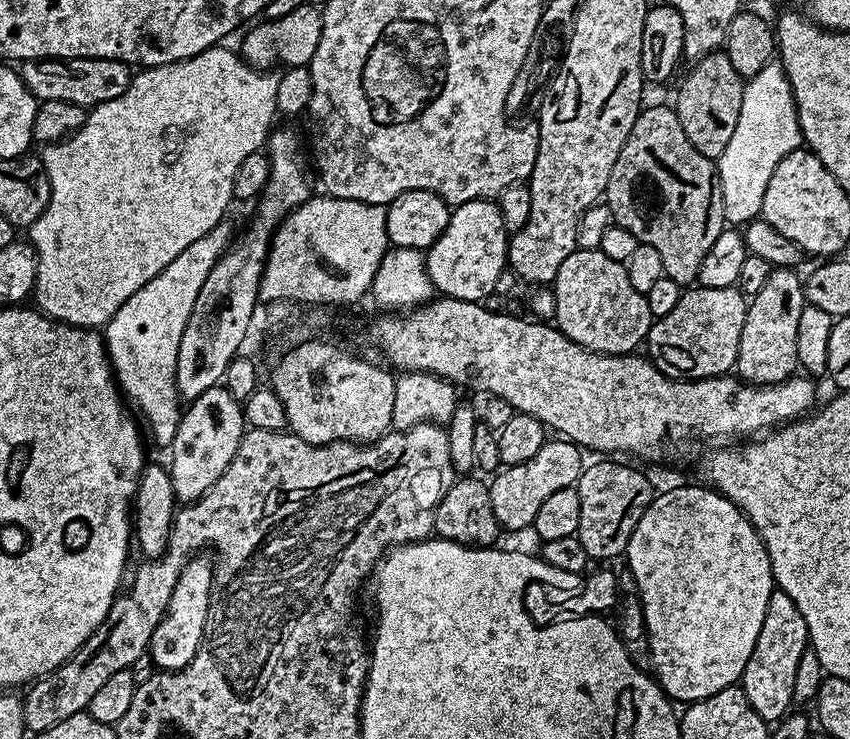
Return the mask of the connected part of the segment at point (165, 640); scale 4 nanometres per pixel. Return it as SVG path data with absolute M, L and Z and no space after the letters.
M197 554L182 565L178 574L178 582L174 582L174 594L170 594L170 602L166 606L164 616L154 630L152 640L148 644L148 652L157 669L166 672L177 672L186 667L198 654L200 643L208 621L208 607L212 601L212 569L213 561Z

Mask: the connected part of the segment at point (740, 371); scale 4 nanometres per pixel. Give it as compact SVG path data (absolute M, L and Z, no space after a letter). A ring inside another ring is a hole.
M773 268L770 278L766 278L766 286L748 300L734 372L749 384L781 384L797 375L798 318L802 318L802 310L806 307L804 280L798 273L791 268Z

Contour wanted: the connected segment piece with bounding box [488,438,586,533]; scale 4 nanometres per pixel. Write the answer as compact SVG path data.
M548 438L545 439L542 450L534 454L534 458L501 467L488 484L490 510L494 510L494 518L499 522L501 529L505 533L520 532L523 528L531 529L534 518L538 518L542 502L546 502L546 498L550 498L550 494L555 494L557 490L573 487L579 480L581 472L586 467L586 460L580 455L581 449L572 441Z

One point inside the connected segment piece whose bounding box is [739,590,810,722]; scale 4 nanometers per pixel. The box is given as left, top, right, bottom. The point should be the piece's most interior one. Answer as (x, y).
(768, 681)

